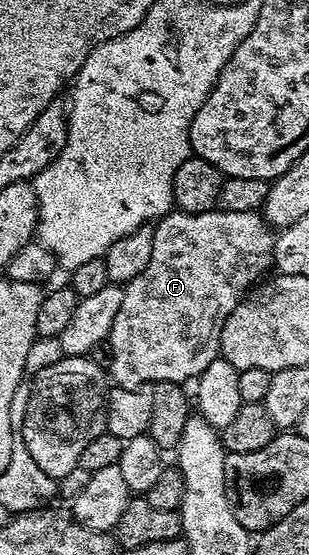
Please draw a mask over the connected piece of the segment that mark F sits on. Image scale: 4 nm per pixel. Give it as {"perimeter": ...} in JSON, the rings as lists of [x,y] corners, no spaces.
{"perimeter":[[[171,210],[153,225],[153,230],[152,259],[122,288],[124,303],[110,331],[112,362],[108,376],[120,388],[141,388],[160,382],[182,384],[197,378],[213,360],[219,359],[225,320],[266,276],[265,272],[271,271],[274,262],[276,232],[261,211],[184,213]]]}

